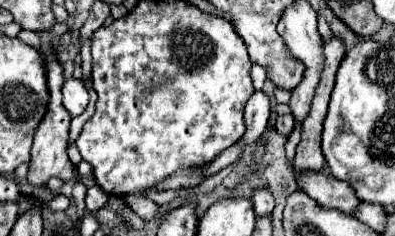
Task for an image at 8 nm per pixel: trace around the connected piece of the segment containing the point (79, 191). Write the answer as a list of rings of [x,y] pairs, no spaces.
[[[76,183],[74,185],[72,196],[77,207],[77,215],[81,219],[85,211],[85,195],[87,188],[82,183]]]

